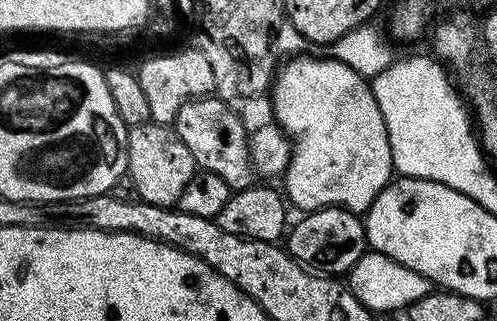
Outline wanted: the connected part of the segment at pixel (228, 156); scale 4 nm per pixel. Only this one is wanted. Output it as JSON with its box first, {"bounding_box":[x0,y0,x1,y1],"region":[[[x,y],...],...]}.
{"bounding_box":[175,95,255,190],"region":[[[216,95],[195,97],[181,107],[175,122],[179,139],[187,143],[198,170],[206,169],[219,175],[229,184],[230,190],[247,189],[254,184],[255,174],[249,161],[249,133],[236,113],[234,106]]]}

